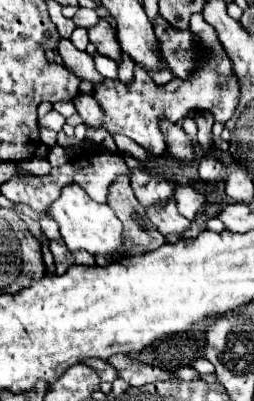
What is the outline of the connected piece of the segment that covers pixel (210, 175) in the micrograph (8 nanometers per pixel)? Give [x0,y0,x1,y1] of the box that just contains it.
[198,156,222,182]

